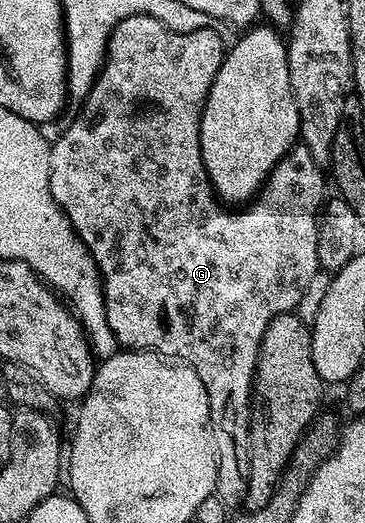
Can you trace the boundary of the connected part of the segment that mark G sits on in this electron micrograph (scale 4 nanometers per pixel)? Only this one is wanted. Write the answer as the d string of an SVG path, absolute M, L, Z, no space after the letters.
M149 16L126 17L124 21L117 23L117 27L112 29L111 37L107 40L107 56L103 68L99 70L99 76L96 77L85 103L76 112L79 114L76 115L75 122L72 125L68 124L63 134L51 145L49 187L60 211L75 230L75 234L83 240L83 245L99 269L99 275L103 279L105 315L109 323L109 331L113 331L117 343L127 351L170 355L176 362L188 365L190 369L197 371L197 379L205 383L211 412L211 439L215 443L215 458L217 459L214 496L219 497L221 503L225 503L228 507L235 507L235 505L239 507L245 499L245 491L249 491L251 382L255 380L261 339L265 335L265 327L269 327L274 317L292 312L298 306L305 287L309 287L309 279L313 279L313 275L320 272L317 259L317 235L319 234L321 206L325 201L325 196L323 197L325 173L309 155L307 148L299 143L281 158L263 188L259 190L257 199L252 200L246 208L242 211L228 211L220 204L203 166L199 142L199 124L203 118L203 108L213 79L225 56L225 44L223 45L222 39L214 33L213 29L208 27L192 33L178 33Z

